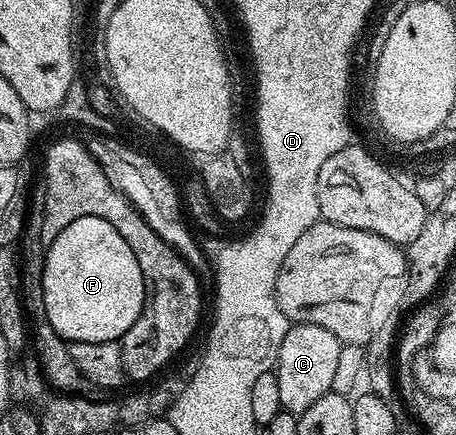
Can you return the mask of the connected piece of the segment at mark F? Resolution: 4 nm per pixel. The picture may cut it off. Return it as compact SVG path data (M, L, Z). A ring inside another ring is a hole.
M79 217L54 239L42 271L43 305L55 333L70 344L111 342L135 325L145 304L145 278L131 253L131 245L119 237L119 229L103 217Z

